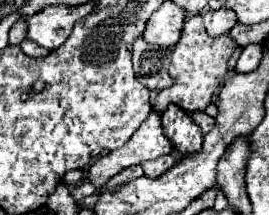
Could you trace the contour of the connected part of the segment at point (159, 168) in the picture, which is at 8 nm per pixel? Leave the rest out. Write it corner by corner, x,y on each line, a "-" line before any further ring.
169,154
169,156
161,156
161,158
155,158
155,160
147,160
143,162
143,170
145,170
145,176
149,178
159,178
161,174
165,174
165,170
169,170
171,166
175,166
177,162
177,156
175,154

